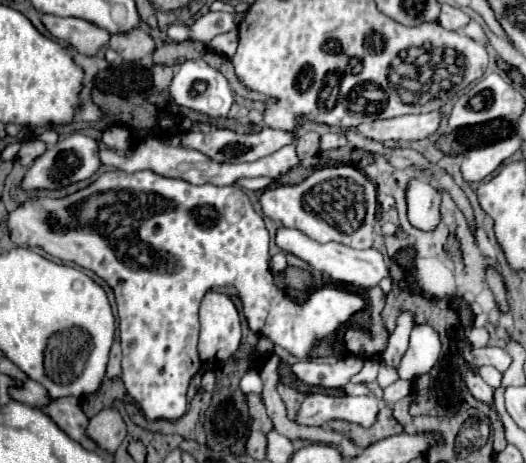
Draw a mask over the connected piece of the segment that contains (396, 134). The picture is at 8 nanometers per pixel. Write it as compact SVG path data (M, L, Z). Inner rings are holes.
M432 111L424 115L402 115L372 123L362 123L356 127L362 135L374 141L420 141L432 137L440 127L442 111Z

